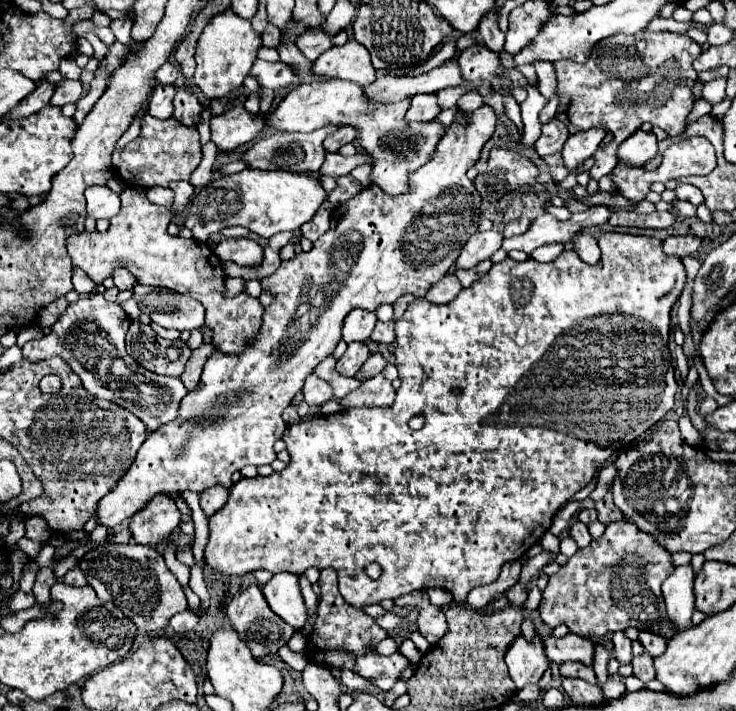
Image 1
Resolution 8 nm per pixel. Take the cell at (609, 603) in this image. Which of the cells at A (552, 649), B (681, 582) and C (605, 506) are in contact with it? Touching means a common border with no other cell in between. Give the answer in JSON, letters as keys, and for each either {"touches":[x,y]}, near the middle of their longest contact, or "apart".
{"A":{"touches":[582,636]},"B":{"touches":[665,604]},"C":{"touches":[615,521]}}

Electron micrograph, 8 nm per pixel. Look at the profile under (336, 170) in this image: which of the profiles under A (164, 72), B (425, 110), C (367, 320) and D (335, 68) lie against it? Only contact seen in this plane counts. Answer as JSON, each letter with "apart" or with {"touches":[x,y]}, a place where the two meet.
{"A":"apart","B":"apart","C":"apart","D":"apart"}

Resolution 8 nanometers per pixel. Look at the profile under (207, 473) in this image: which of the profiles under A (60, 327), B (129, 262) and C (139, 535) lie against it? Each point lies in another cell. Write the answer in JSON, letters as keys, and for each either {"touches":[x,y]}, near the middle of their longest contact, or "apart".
{"A":{"touches":[175,418]},"B":{"touches":[247,340]},"C":{"touches":[149,501]}}

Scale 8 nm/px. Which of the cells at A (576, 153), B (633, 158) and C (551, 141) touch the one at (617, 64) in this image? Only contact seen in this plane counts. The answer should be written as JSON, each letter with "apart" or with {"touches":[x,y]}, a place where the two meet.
{"A":{"touches":[591,127]},"B":{"touches":[623,141]},"C":{"touches":[564,124]}}

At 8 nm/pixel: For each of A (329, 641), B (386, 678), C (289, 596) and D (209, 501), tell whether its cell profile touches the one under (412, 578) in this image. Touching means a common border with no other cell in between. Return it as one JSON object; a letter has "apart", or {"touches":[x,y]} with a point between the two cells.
{"A":{"touches":[339,590]},"B":"apart","C":{"touches":[286,571]},"D":{"touches":[222,507]}}

